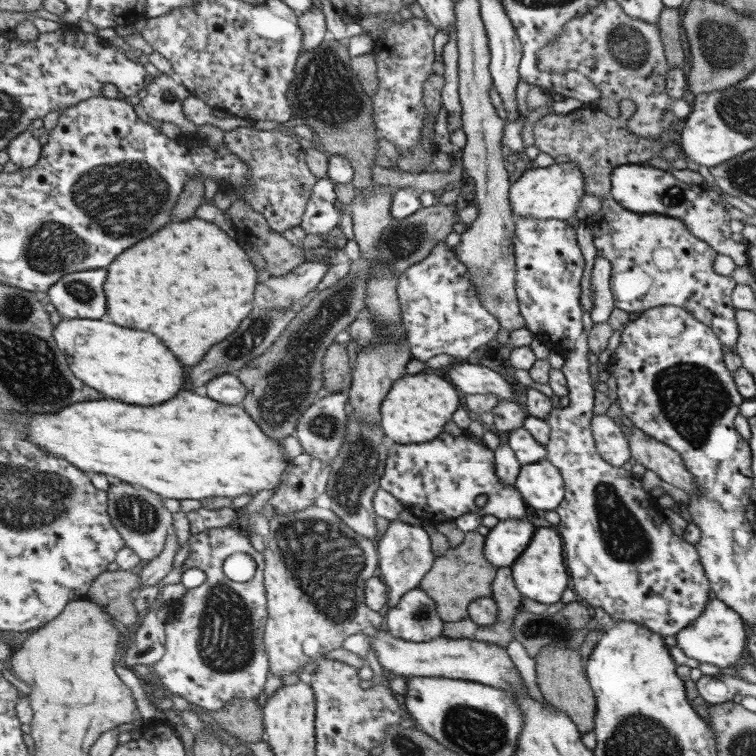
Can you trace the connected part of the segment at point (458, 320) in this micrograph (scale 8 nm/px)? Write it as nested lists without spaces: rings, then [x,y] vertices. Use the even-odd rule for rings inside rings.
[[[441,241],[431,254],[399,276],[402,324],[408,334],[412,356],[422,362],[439,354],[464,361],[478,348],[489,344],[502,328],[499,320],[479,300],[469,269],[458,259],[454,249],[447,248],[445,241]]]

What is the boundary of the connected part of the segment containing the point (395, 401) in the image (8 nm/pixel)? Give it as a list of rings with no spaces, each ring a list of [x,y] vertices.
[[[415,373],[396,380],[383,402],[381,425],[386,435],[398,444],[425,444],[443,434],[447,422],[454,420],[461,396],[453,382],[435,374]]]

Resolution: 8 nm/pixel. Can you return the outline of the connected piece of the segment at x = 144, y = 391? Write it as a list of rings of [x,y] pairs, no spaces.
[[[62,318],[54,328],[54,337],[59,348],[65,353],[71,370],[87,386],[99,390],[109,398],[123,400],[127,404],[141,404],[141,406],[155,406],[161,402],[171,400],[177,392],[185,388],[185,372],[177,356],[151,332],[131,330],[117,326],[105,320],[85,320],[85,318]]]

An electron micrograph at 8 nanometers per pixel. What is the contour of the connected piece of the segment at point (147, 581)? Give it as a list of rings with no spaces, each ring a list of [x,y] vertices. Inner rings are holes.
[[[172,530],[167,536],[167,544],[162,554],[158,558],[149,561],[140,571],[141,574],[141,589],[148,586],[157,586],[173,568],[173,560],[175,553],[180,548],[179,537]]]

